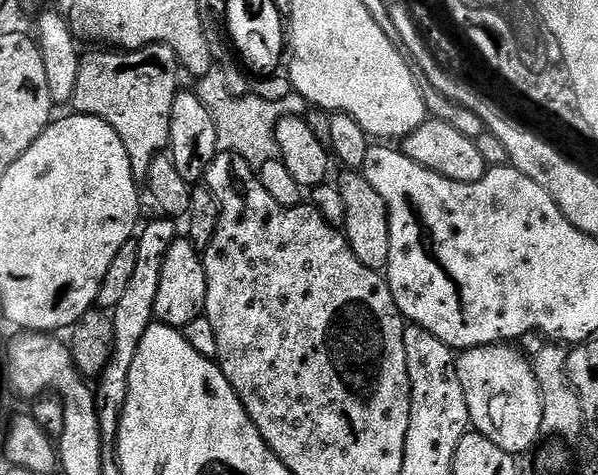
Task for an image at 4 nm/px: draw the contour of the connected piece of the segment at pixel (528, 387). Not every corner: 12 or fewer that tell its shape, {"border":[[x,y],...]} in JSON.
{"border":[[513,344],[460,351],[457,374],[491,374],[499,410],[472,429],[522,456],[542,437],[543,396]]}

